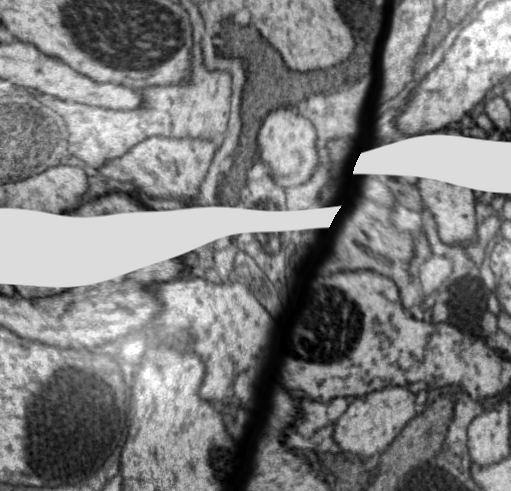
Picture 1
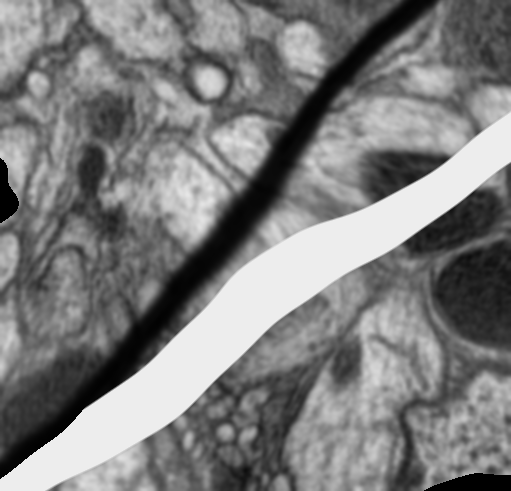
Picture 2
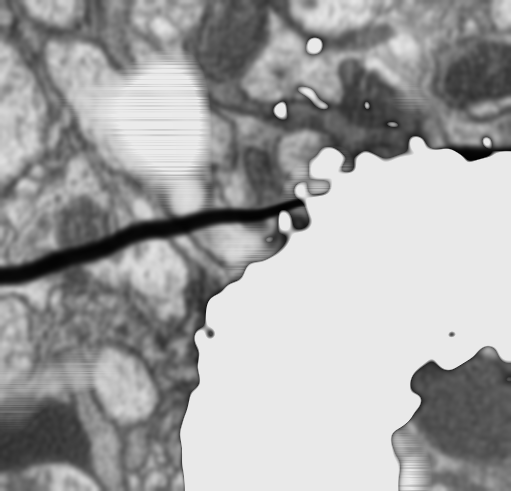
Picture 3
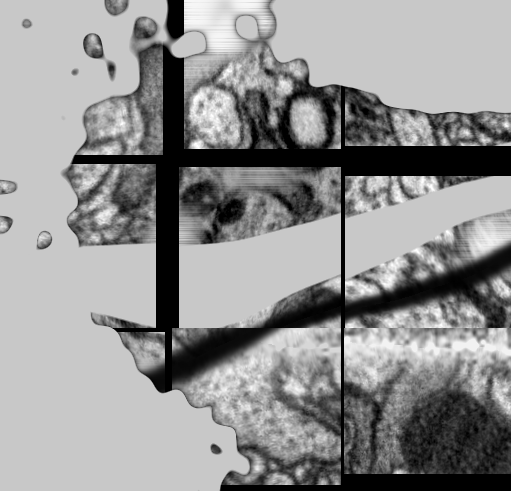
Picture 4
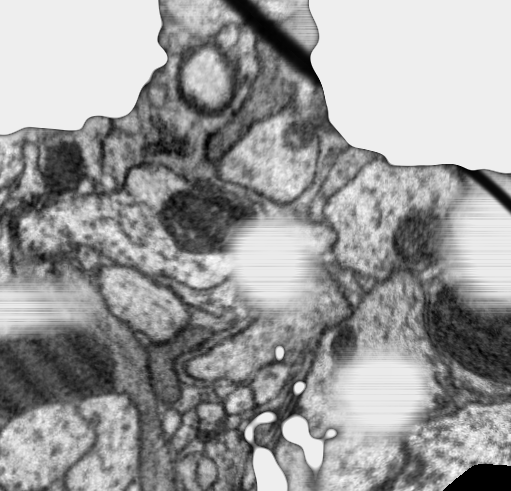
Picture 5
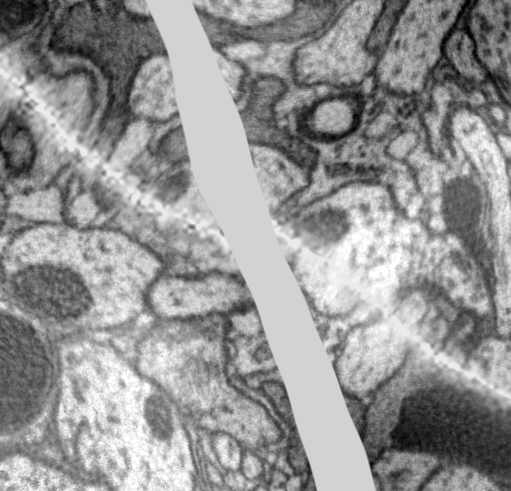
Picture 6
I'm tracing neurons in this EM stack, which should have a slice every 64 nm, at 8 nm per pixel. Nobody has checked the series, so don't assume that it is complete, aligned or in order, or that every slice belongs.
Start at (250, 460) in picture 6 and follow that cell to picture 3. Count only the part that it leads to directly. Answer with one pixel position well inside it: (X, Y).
(157, 480)

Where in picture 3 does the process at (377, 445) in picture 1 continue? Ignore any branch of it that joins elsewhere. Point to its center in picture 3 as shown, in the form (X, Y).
(123, 386)

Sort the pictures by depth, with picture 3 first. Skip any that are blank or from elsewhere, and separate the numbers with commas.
3, 2, 6, 5, 4, 1

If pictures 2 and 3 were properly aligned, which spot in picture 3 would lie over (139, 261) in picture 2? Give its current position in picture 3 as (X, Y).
(98, 322)

